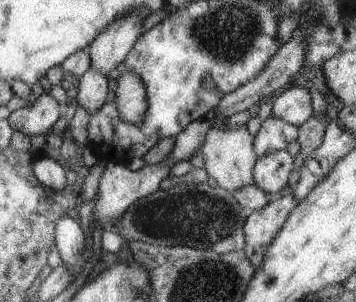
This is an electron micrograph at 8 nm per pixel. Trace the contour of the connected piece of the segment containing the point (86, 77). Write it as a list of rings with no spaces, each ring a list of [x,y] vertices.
[[[89,67],[78,77],[78,81],[76,102],[91,115],[105,102],[109,88],[107,79]]]

